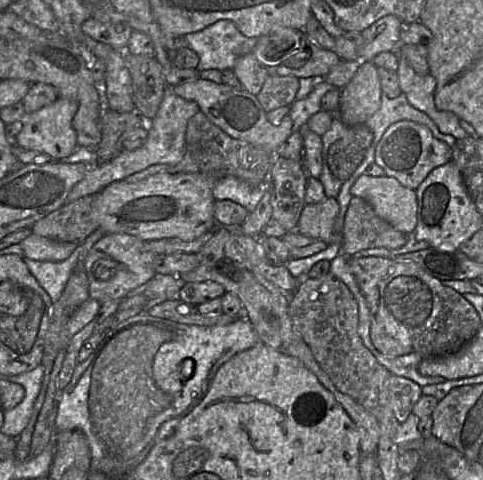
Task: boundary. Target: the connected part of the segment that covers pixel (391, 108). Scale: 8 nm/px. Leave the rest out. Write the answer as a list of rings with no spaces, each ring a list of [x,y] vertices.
[[[382,93],[379,110],[364,123],[373,132],[373,142],[367,151],[366,157],[353,173],[353,177],[360,177],[360,174],[367,169],[369,165],[374,163],[375,147],[386,129],[390,125],[402,120],[409,120],[425,125],[436,139],[445,142],[451,148],[457,141],[452,135],[441,133],[428,115],[413,108],[409,104],[403,93],[395,99],[391,99]]]

